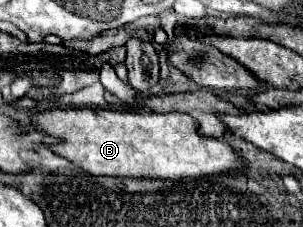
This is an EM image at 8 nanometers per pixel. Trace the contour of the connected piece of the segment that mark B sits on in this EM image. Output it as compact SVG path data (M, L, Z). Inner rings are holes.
M52 107L38 111L36 121L24 129L42 131L58 139L58 143L50 145L50 149L90 175L146 175L158 179L182 179L194 175L212 175L214 171L228 171L234 167L234 163L238 163L238 155L230 151L228 143L198 135L194 119L180 111L152 113Z

